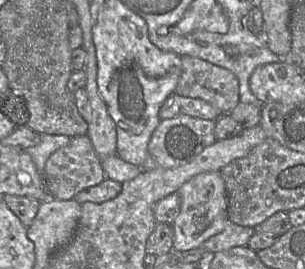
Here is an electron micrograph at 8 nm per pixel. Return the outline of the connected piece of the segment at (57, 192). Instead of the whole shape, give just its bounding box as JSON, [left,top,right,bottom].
[43,134,106,200]

